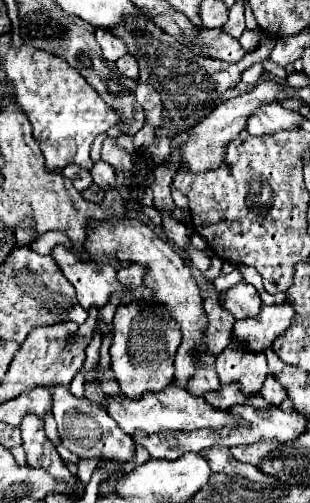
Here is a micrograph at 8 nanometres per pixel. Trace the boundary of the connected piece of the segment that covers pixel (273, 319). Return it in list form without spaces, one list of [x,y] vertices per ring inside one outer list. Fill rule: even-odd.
[[[292,303],[264,305],[258,317],[242,319],[234,323],[234,339],[246,341],[248,351],[262,353],[266,351],[278,335],[282,335],[292,323]]]

